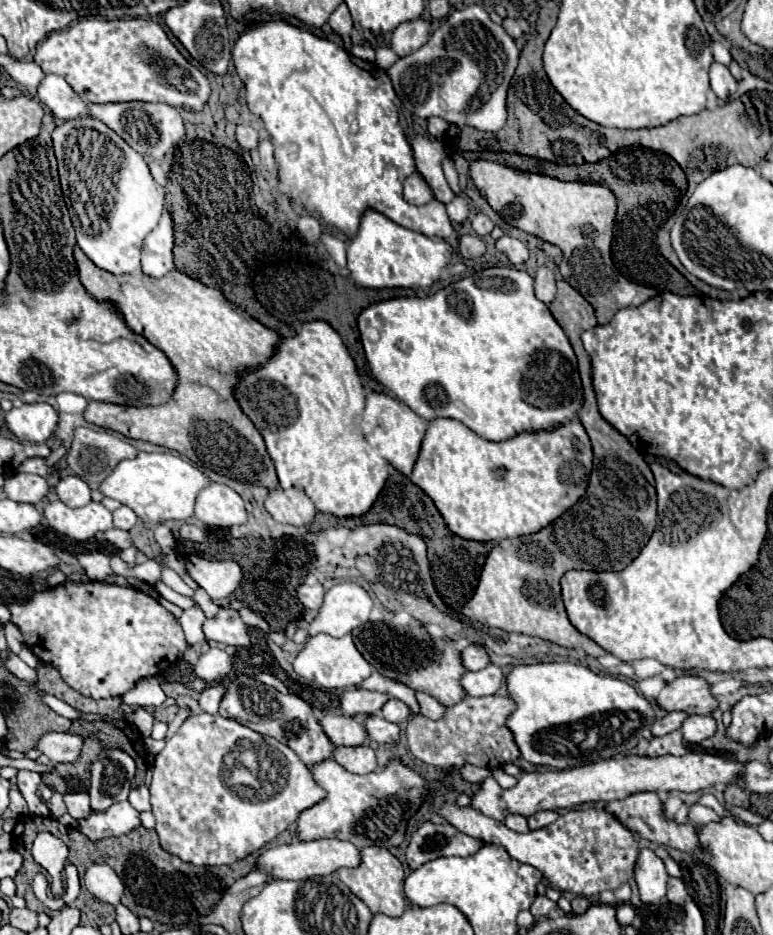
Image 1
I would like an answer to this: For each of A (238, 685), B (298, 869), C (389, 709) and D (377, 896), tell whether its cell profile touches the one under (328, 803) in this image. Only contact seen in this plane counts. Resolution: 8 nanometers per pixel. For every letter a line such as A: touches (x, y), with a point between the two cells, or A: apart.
A: touches (319, 761)
B: touches (329, 838)
C: apart
D: touches (377, 845)

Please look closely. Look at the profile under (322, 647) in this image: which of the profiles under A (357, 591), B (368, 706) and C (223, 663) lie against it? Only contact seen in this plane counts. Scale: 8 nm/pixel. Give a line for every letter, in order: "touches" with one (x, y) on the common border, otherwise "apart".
A: touches (329, 634)
B: touches (349, 688)
C: apart

